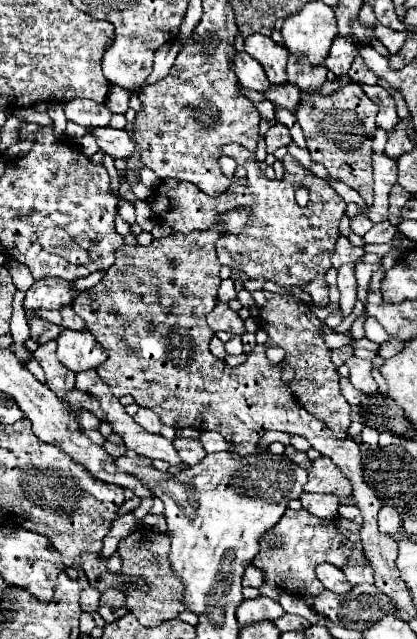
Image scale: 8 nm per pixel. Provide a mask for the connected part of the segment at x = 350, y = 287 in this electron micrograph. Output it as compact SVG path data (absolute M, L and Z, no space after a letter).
M342 264L338 268L338 290L340 290L340 310L344 316L348 316L356 304L354 264Z

